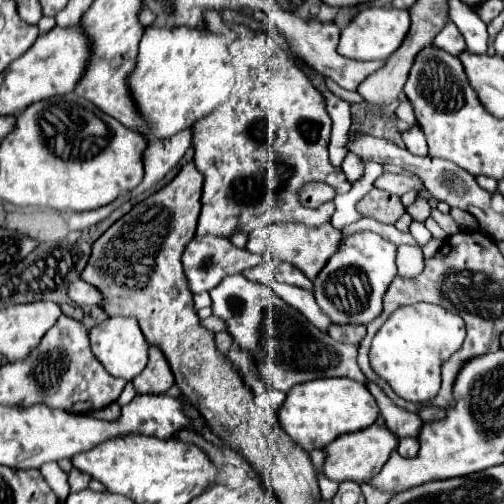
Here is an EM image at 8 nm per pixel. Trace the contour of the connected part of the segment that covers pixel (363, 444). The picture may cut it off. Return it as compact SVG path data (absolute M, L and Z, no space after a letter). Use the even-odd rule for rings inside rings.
M372 424L370 428L364 428L360 432L354 432L354 434L338 436L332 444L322 448L326 454L322 474L338 484L346 482L346 480L364 484L364 482L372 480L372 476L376 476L376 472L380 472L380 468L386 464L386 460L390 458L390 452L396 446L398 446L398 438L388 428L376 426L376 424Z

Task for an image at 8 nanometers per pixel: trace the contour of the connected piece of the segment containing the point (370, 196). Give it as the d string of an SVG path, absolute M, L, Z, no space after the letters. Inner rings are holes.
M370 190L360 202L358 210L362 216L374 218L382 224L396 224L396 220L406 212L398 196L384 190Z

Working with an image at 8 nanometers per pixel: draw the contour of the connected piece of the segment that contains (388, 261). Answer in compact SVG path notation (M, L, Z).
M358 232L346 238L314 284L314 298L332 324L368 324L382 312L382 298L396 276L396 246L374 232Z

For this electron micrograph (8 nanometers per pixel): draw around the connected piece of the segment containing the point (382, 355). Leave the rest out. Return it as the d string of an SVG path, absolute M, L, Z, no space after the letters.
M428 302L402 306L374 336L370 348L370 366L380 378L384 378L384 364L394 364L396 360L448 360L460 350L464 334L464 320L460 320L456 312L448 312L446 308Z

